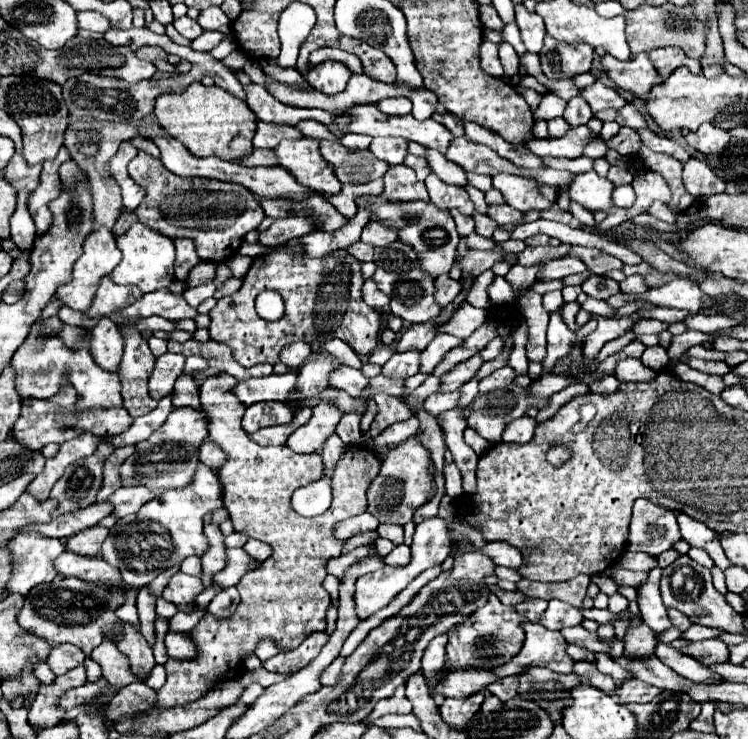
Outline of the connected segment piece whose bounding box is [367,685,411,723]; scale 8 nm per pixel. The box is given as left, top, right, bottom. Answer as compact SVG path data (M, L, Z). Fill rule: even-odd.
M405 685L397 687L395 693L393 693L393 697L389 697L389 699L381 699L381 701L375 705L373 713L367 717L367 723L373 721L373 719L377 719L377 717L383 717L383 715L387 715L387 713L399 713L399 715L411 713L409 699L405 697Z

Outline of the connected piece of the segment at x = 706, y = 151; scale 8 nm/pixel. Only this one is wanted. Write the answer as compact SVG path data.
M709 123L701 125L695 133L683 135L683 139L687 141L687 145L691 145L695 151L701 151L703 155L715 155L715 153L723 151L727 147L727 143L731 141L731 137L725 129L717 129Z

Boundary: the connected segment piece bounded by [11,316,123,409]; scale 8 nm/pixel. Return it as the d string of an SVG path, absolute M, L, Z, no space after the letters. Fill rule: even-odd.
M58 316L36 321L25 339L25 343L15 351L11 367L15 369L15 381L17 381L17 393L23 399L49 399L61 391L63 377L67 375L67 381L77 389L79 409L95 409L95 407L119 407L123 405L121 397L121 381L117 373L109 373L95 365L89 353L89 331L85 333L85 345L67 347L57 337L61 329L61 320Z

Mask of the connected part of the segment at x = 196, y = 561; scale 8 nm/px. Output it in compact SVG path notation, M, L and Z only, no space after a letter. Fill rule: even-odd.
M191 556L181 563L180 570L186 574L201 577L201 561L197 556Z

